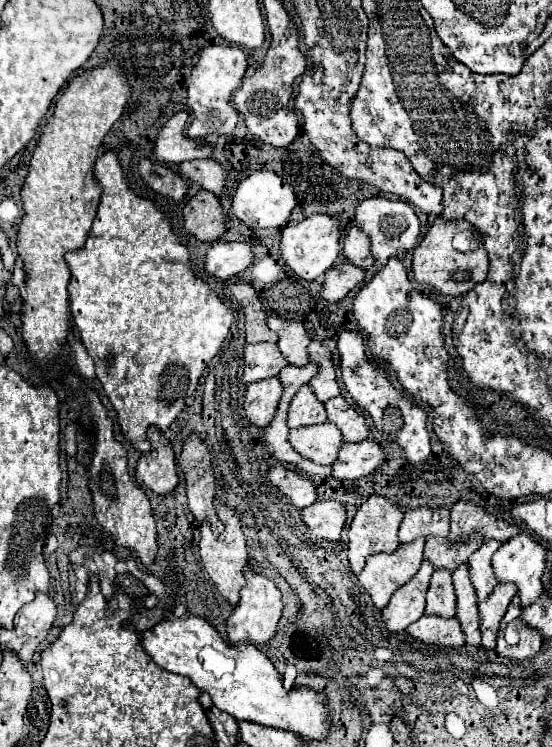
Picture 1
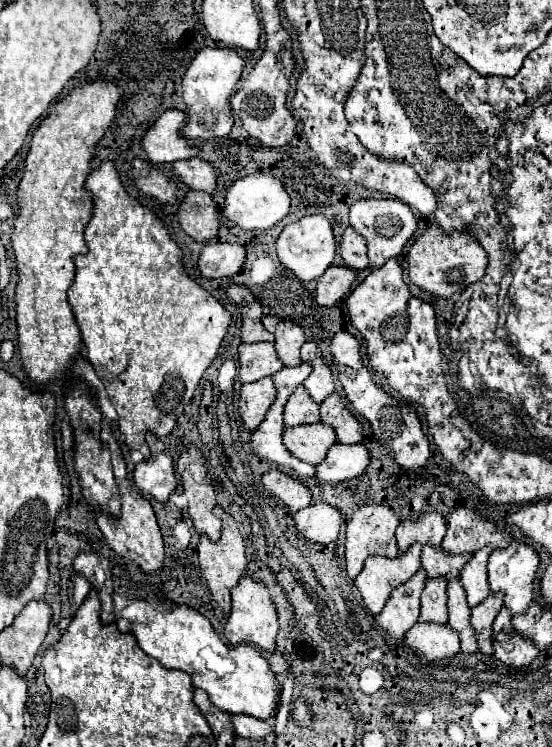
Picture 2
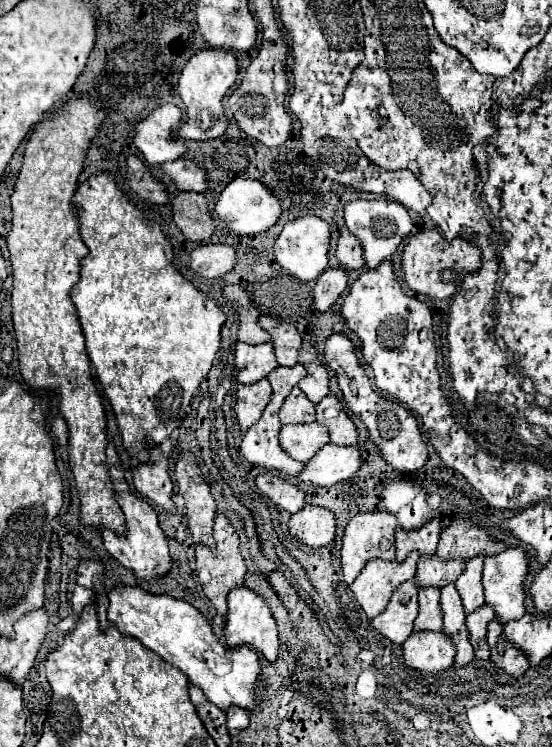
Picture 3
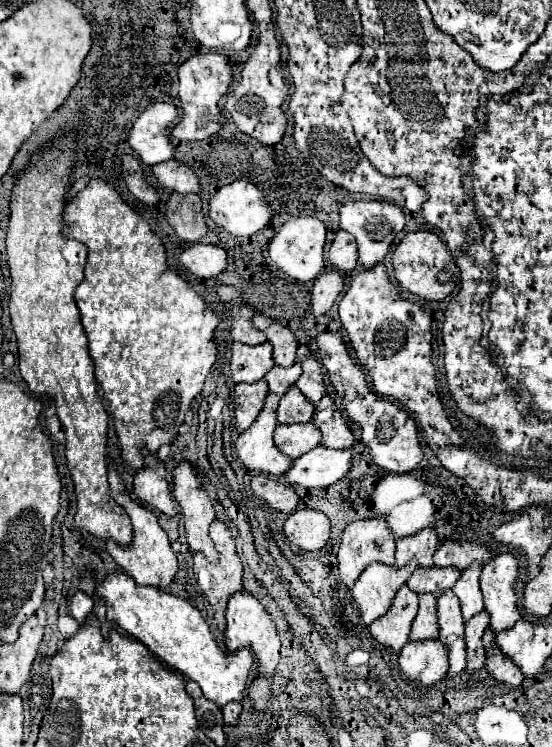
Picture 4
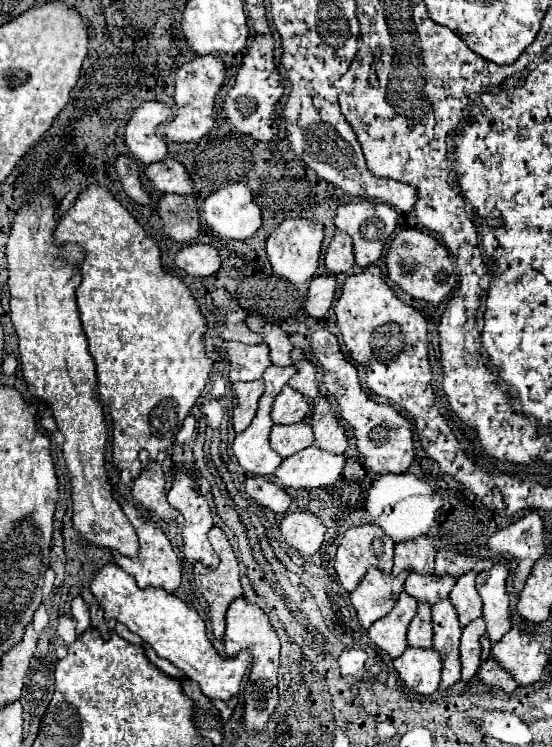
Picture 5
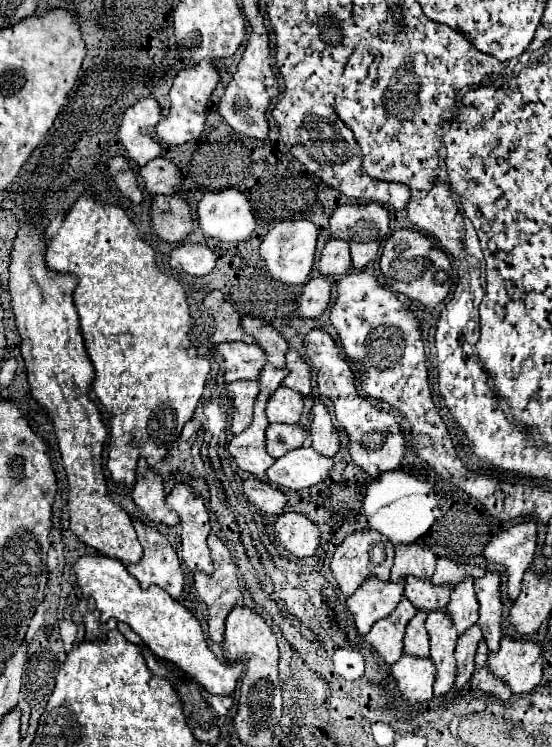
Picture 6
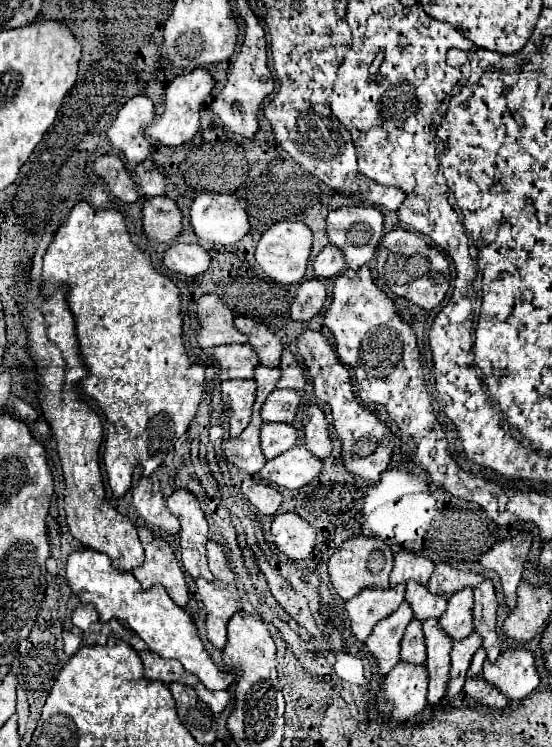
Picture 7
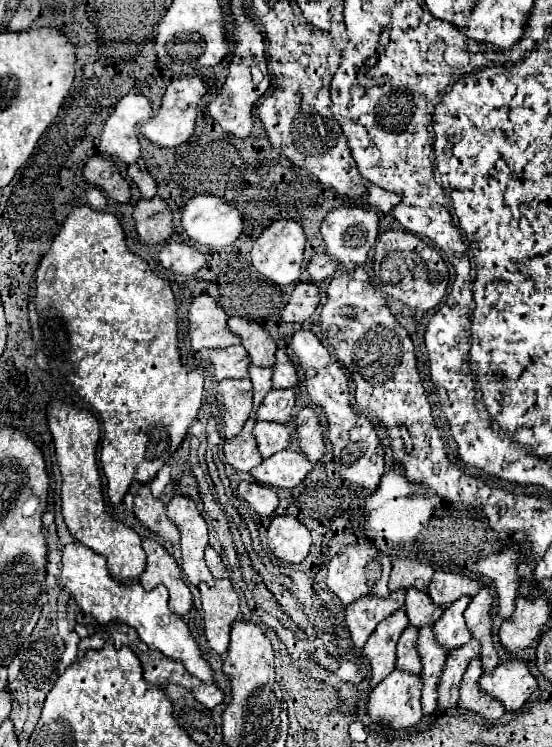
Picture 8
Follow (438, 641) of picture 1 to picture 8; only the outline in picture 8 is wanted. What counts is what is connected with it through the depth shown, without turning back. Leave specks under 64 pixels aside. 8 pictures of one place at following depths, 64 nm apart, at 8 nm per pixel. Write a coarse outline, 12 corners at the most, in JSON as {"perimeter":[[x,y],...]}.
{"perimeter":[[390,672],[368,700],[368,716],[394,730],[414,726],[420,674]]}

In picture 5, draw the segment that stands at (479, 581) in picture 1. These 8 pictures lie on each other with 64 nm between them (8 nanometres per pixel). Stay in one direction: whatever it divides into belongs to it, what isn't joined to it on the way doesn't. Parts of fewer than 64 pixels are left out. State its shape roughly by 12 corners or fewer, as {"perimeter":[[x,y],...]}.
{"perimeter":[[466,572],[450,592],[460,626],[482,614],[478,572]]}

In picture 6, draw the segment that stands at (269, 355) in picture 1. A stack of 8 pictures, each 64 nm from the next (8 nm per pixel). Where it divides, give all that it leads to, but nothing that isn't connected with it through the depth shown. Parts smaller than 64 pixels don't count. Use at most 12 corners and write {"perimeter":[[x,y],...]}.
{"perimeter":[[221,343],[224,381],[256,380],[266,363],[257,344]]}

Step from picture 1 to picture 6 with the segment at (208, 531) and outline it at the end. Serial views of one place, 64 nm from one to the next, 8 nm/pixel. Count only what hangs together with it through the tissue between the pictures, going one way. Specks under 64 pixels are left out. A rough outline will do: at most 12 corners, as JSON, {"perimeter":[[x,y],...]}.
{"perimeter":[[208,536],[214,574],[196,572],[208,606],[210,638],[224,640],[224,620],[242,598],[228,546]]}

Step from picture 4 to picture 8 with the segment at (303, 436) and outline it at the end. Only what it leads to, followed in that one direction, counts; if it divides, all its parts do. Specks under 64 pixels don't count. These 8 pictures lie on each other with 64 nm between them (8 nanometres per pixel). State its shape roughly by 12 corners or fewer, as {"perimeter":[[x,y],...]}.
{"perimeter":[[258,422],[254,436],[264,458],[288,448],[290,428]]}

